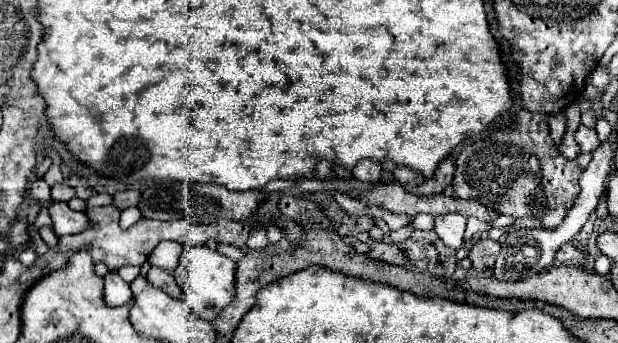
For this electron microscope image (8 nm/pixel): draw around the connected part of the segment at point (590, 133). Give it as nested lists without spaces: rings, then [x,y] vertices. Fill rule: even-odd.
[[[579,126],[579,130],[575,132],[575,142],[579,144],[581,152],[593,152],[597,150],[599,146],[599,140],[597,140],[597,132],[595,128],[587,128],[587,126]]]

